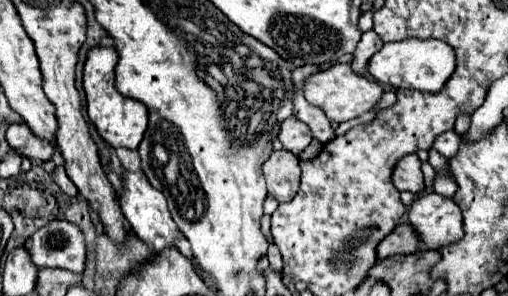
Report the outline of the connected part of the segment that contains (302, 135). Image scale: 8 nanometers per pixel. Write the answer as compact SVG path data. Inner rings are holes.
M290 116L288 120L282 122L278 140L284 144L286 150L300 154L312 142L312 134L304 122L300 122L296 116Z

